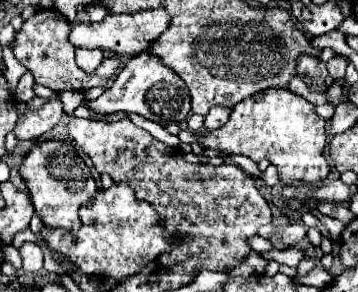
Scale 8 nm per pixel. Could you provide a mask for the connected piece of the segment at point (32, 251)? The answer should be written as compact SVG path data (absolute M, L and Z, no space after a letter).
M22 244L20 246L20 256L22 256L22 266L26 272L40 272L42 270L42 250L38 244Z

